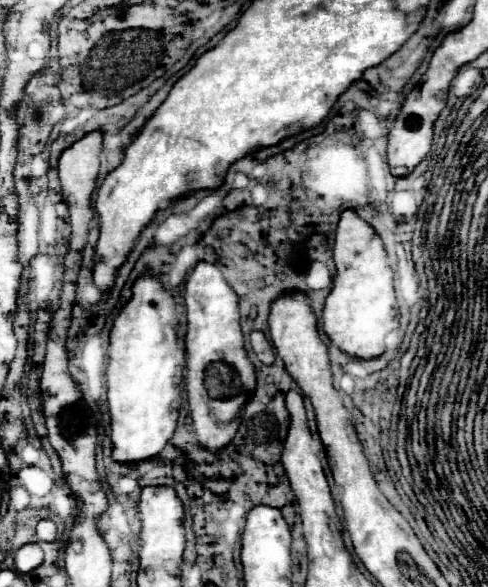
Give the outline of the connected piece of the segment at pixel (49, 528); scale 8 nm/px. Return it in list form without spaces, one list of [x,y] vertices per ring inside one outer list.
[[[41,520],[36,526],[36,536],[39,536],[39,540],[53,542],[55,536],[57,536],[55,522],[53,520]]]

